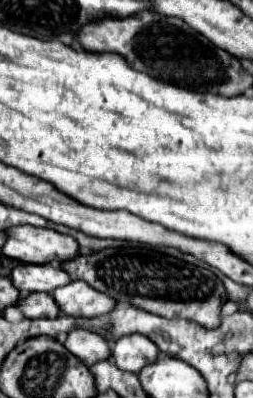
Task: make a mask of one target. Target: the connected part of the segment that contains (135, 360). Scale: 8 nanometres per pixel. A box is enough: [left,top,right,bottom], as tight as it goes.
[112,334,160,374]

